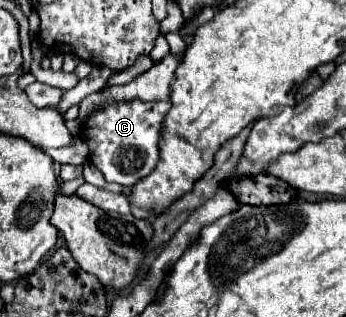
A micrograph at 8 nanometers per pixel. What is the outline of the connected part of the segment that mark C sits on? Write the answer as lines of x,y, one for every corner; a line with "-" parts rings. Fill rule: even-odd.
169,101
151,103
117,103
95,111
81,129
83,139
91,149
91,163
101,169
107,181
115,181
123,187
133,187
137,181
147,177
159,163
159,143
163,137
163,119
169,111

